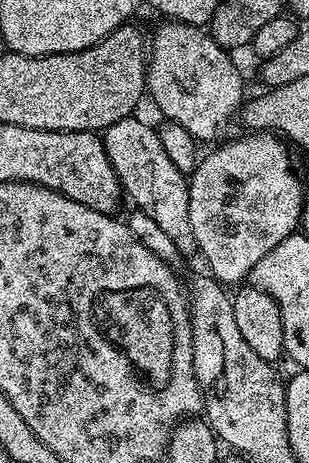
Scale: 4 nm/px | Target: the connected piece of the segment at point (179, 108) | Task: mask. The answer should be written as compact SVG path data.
M171 21L161 24L150 35L147 94L150 99L152 95L167 122L182 125L196 140L223 140L246 99L240 71L232 64L233 56L216 44L204 27Z

